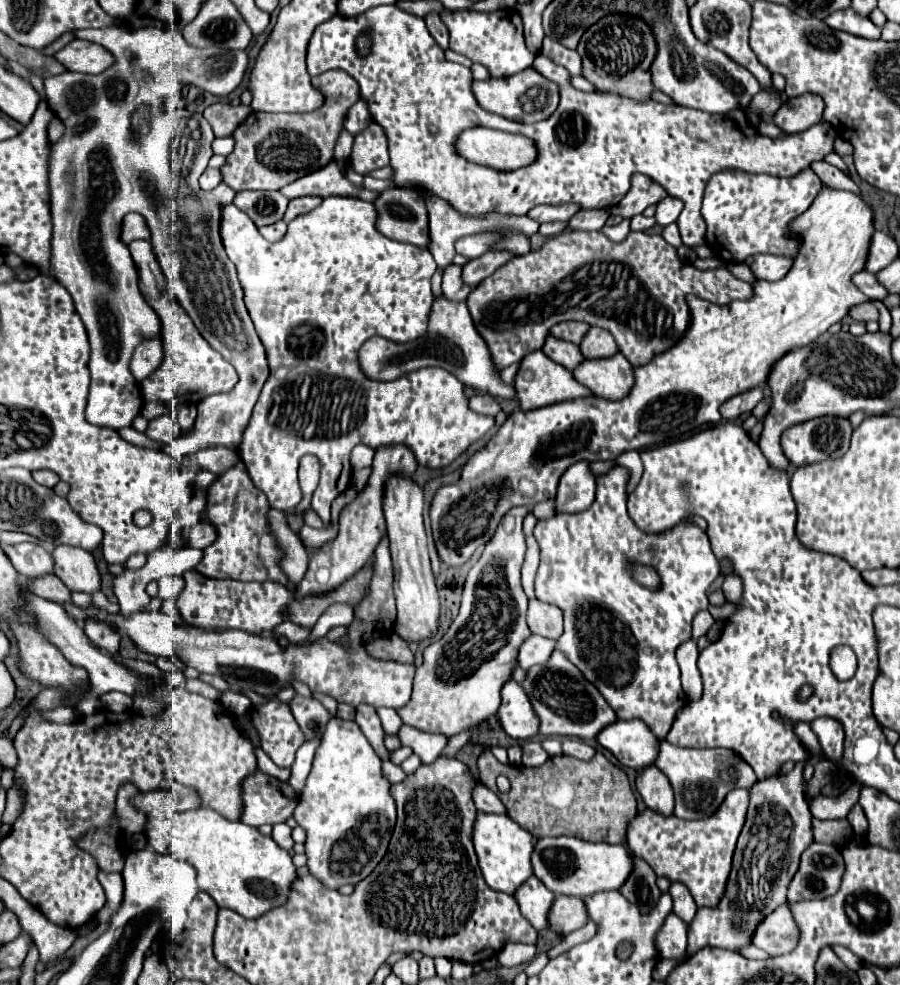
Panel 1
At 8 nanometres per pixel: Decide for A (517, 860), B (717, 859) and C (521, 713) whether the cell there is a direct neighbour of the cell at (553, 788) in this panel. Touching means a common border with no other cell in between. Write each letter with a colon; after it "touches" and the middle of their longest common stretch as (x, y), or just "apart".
A: touches (521, 826)
B: touches (627, 828)
C: apart

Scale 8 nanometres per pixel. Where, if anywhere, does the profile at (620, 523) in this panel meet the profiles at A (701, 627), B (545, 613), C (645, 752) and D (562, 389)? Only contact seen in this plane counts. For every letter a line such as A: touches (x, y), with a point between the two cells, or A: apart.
A: touches (693, 619)
B: touches (560, 611)
C: touches (644, 723)
D: apart

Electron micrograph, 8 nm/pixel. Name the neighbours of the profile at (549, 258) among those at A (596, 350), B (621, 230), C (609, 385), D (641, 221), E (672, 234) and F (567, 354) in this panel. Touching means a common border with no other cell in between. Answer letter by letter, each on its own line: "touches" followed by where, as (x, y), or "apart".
A: touches (610, 333)
B: touches (612, 240)
C: touches (627, 359)
D: touches (639, 230)
E: touches (668, 242)
F: touches (544, 342)

